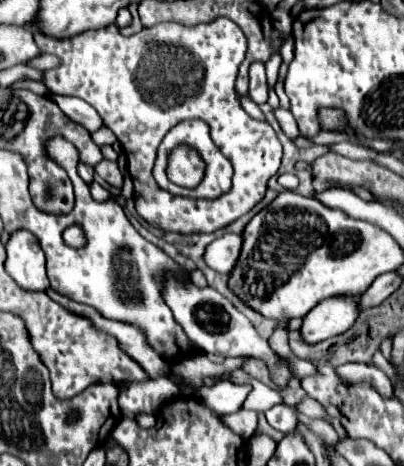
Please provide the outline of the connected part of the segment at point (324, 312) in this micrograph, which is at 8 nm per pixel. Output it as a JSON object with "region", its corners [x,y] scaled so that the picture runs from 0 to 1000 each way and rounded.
{"region":[[[844,635],[790,648],[745,695],[745,730],[755,738],[785,738],[864,708],[889,678],[884,639]]]}

